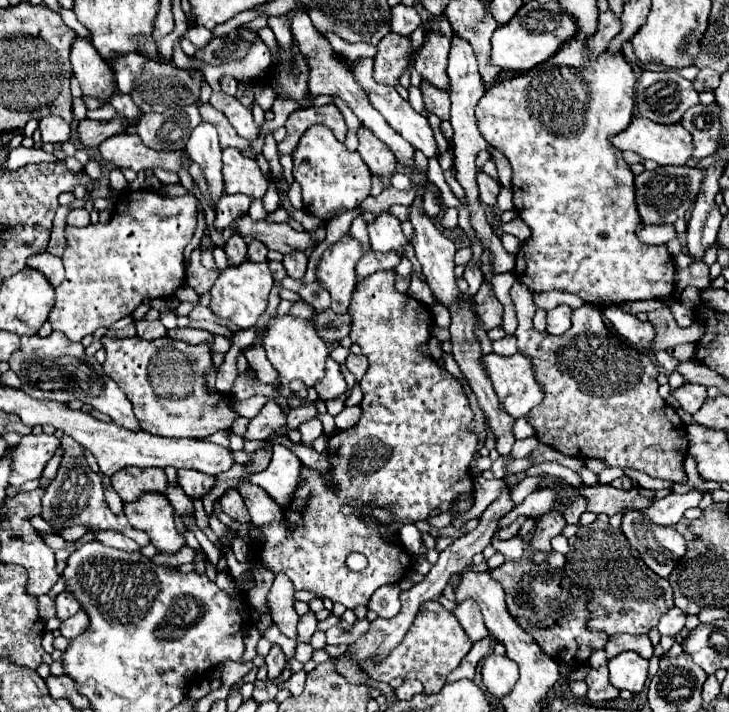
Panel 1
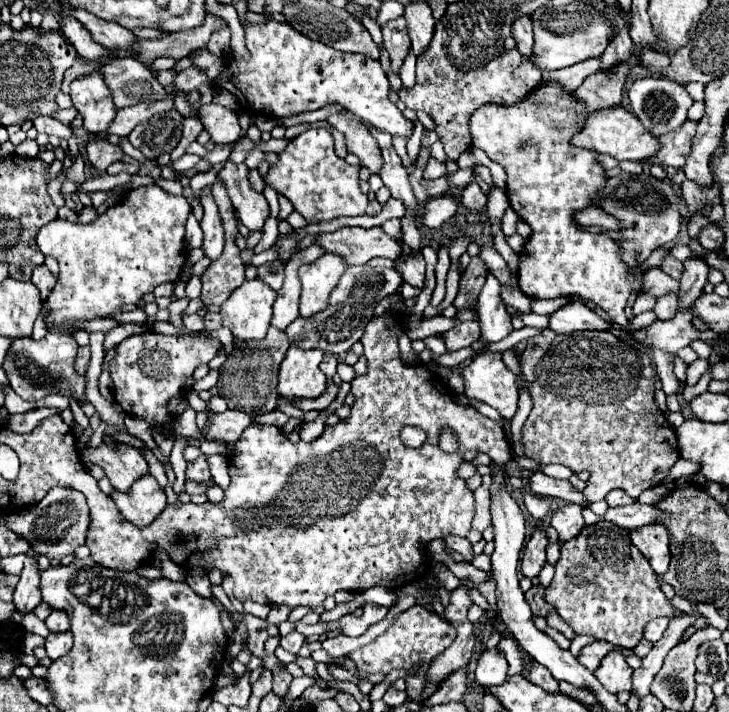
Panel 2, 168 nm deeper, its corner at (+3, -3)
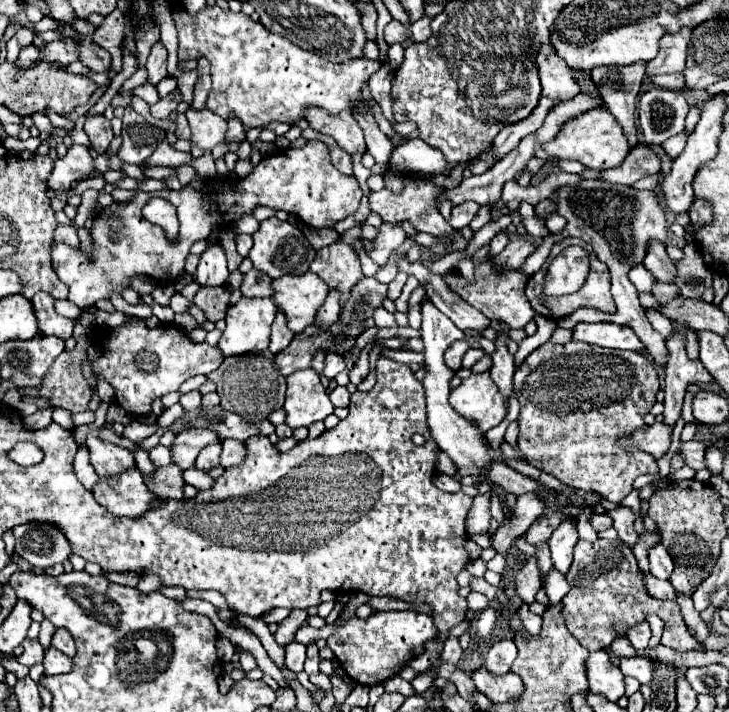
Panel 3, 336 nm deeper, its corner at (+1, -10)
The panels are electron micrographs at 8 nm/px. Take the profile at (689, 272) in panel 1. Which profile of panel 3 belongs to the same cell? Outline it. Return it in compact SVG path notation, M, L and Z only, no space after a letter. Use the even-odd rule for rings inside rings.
M654 242L654 246L646 252L644 266L658 282L670 284L676 280L676 262L666 254L666 248L660 242Z

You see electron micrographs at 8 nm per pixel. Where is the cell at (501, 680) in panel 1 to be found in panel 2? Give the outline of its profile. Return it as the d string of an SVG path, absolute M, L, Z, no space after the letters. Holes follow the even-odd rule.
M498 647L486 649L476 667L476 679L482 687L492 687L504 683L508 677L508 663L504 659L504 653Z

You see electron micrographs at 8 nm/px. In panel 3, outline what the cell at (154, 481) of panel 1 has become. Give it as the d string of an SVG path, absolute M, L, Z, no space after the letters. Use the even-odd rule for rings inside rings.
M96 432L86 438L86 446L90 452L90 462L100 478L116 478L128 468L136 468L134 454L130 450L110 442L102 442Z

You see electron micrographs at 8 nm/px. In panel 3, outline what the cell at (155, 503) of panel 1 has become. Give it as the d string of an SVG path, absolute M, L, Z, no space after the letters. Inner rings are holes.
M138 468L126 470L118 482L106 482L106 478L102 478L94 488L94 496L108 512L126 518L144 516L156 498Z

